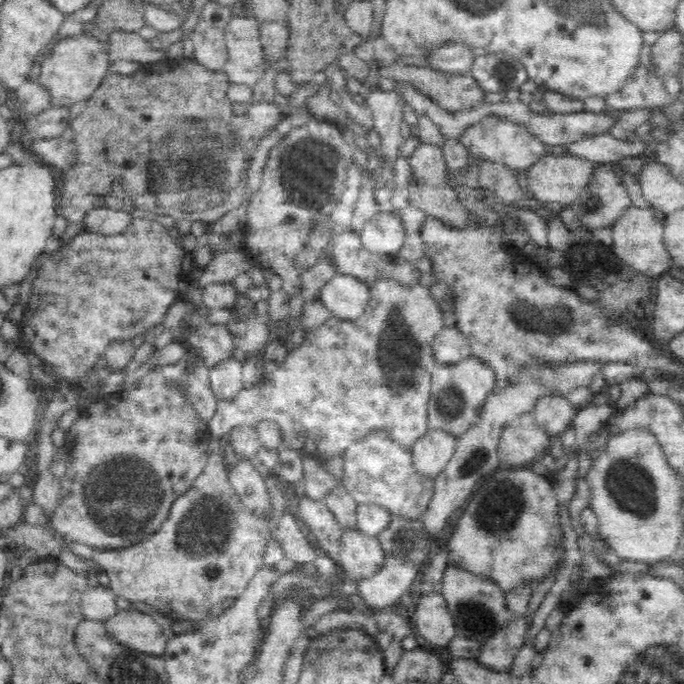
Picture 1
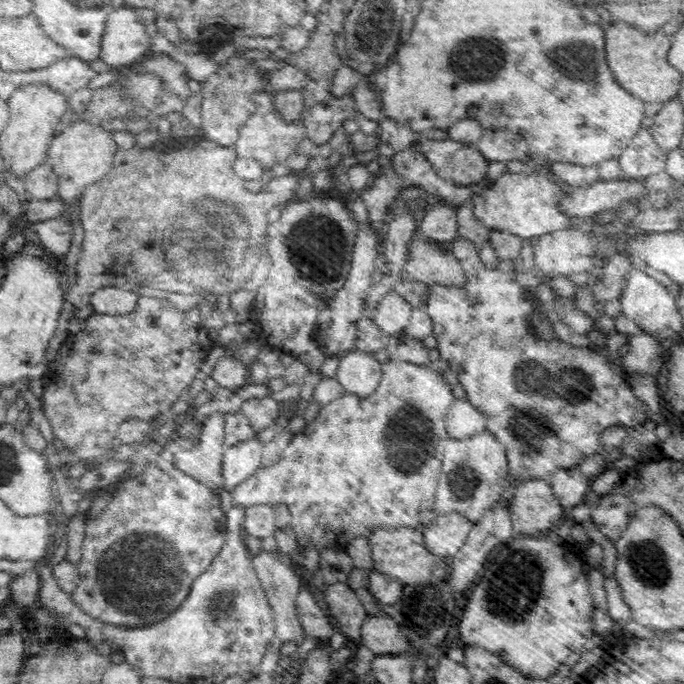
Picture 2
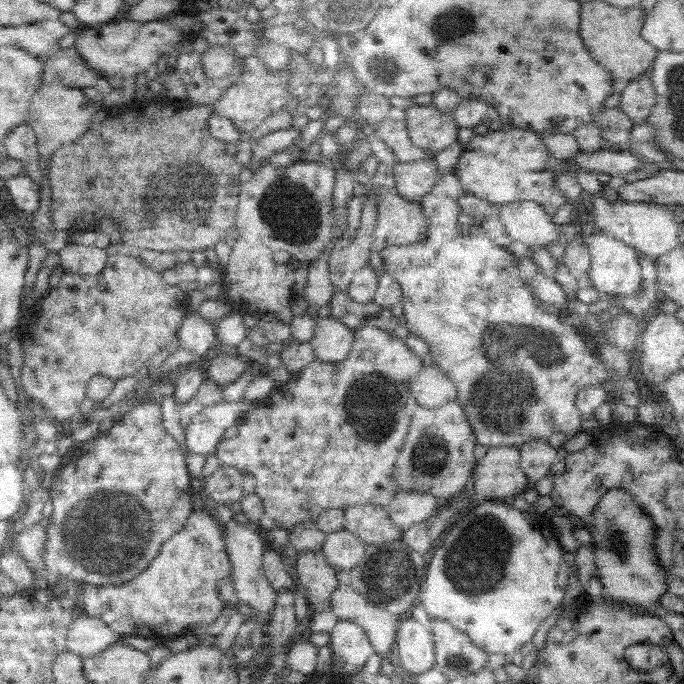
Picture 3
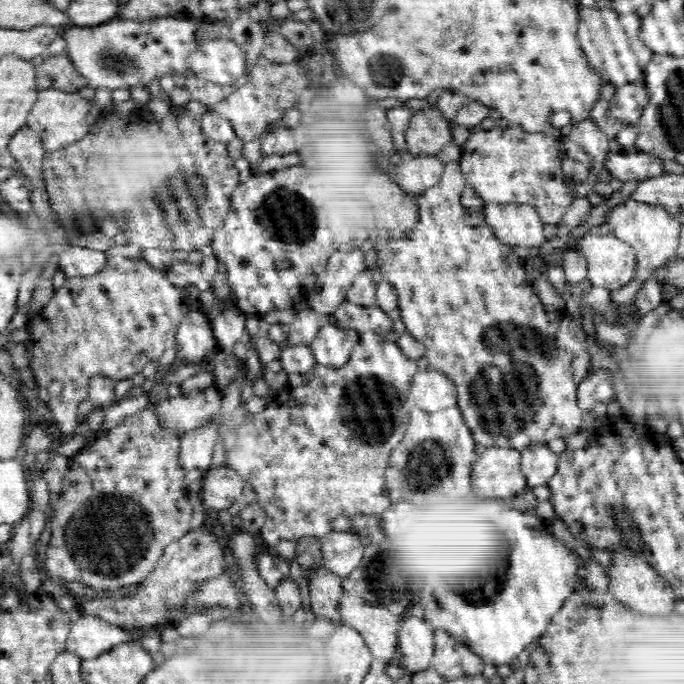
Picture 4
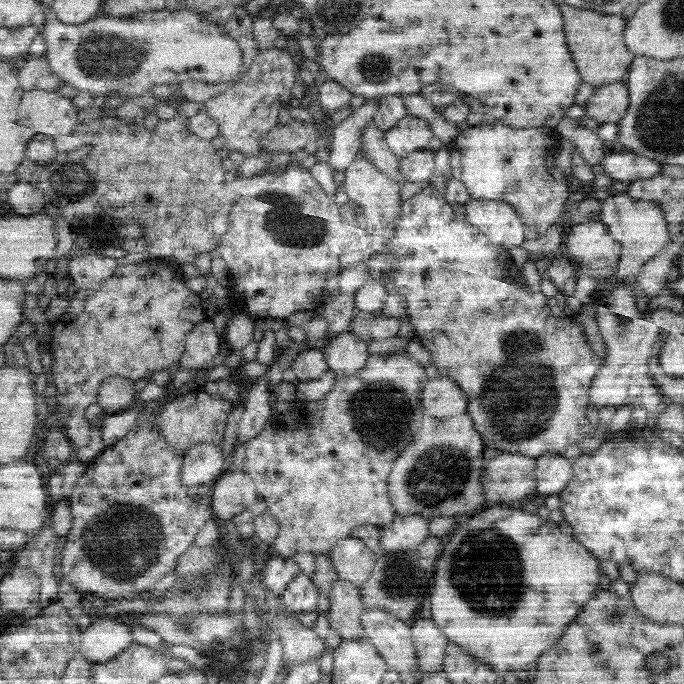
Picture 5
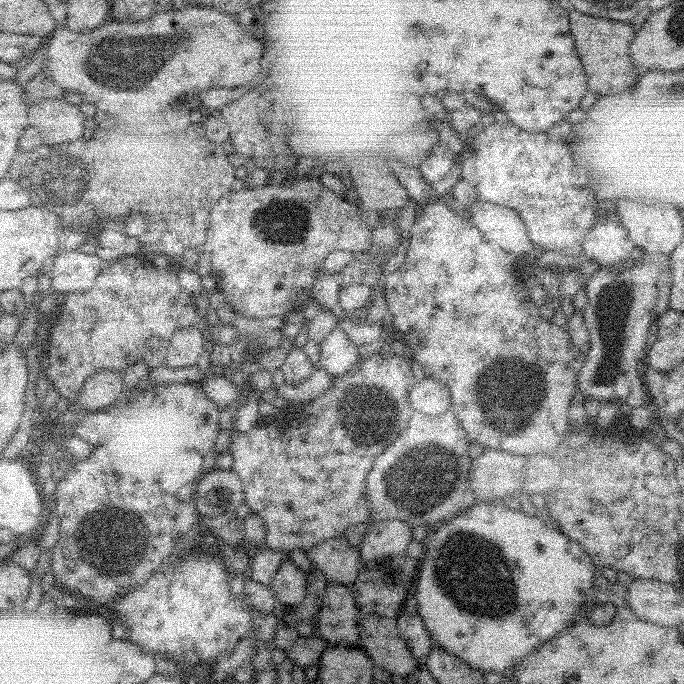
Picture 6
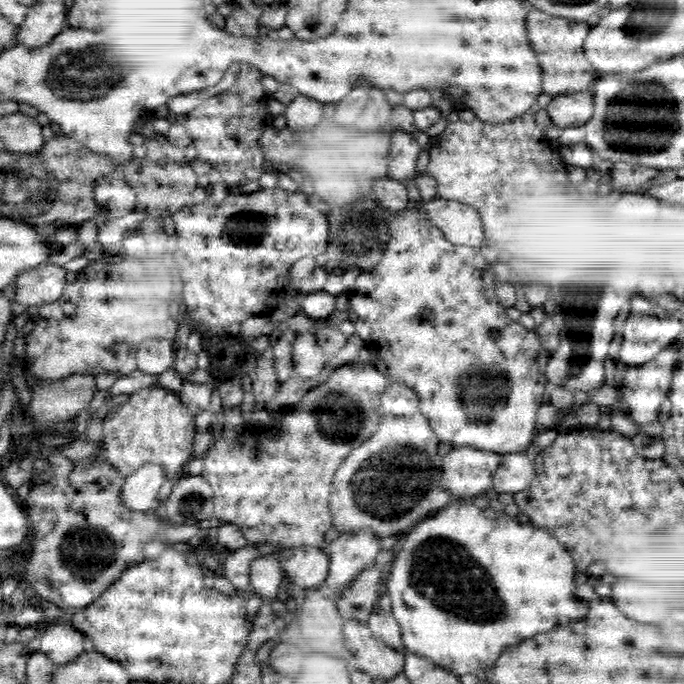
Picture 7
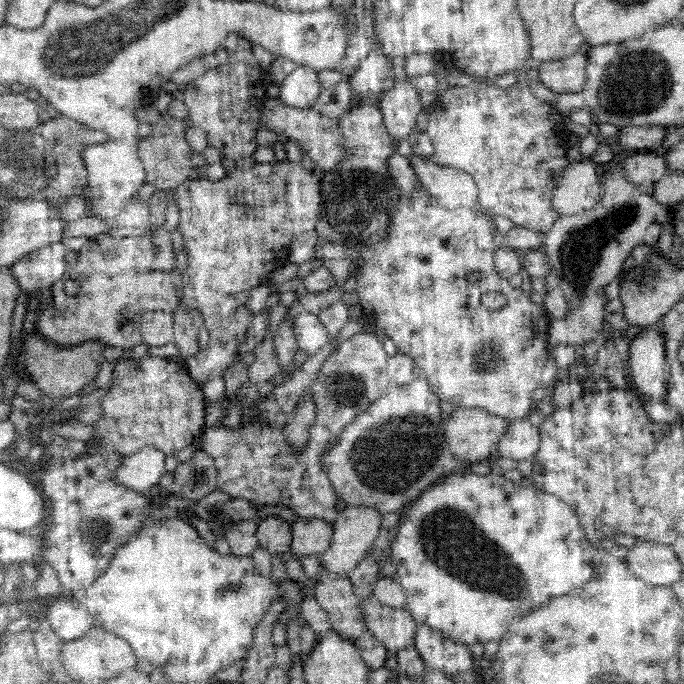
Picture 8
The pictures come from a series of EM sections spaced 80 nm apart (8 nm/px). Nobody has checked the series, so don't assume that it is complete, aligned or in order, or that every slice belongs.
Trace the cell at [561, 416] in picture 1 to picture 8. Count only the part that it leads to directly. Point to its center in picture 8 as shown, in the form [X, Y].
[520, 441]

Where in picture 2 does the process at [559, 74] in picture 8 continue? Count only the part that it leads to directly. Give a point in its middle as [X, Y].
[668, 127]

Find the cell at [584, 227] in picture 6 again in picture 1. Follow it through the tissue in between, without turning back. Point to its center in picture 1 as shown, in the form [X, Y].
[493, 140]

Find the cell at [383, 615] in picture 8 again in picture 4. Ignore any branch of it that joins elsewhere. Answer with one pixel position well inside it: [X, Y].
[381, 627]

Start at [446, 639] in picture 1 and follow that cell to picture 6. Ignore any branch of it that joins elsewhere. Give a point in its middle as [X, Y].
[412, 628]

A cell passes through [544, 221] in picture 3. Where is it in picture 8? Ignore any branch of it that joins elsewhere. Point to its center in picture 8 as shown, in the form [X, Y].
[456, 190]

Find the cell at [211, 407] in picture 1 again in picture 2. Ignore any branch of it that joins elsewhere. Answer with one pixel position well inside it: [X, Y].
[205, 462]

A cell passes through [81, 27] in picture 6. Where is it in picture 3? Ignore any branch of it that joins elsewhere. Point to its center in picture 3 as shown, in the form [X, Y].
[102, 0]

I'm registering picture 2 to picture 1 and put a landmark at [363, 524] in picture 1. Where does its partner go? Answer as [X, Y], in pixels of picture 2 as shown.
[380, 597]

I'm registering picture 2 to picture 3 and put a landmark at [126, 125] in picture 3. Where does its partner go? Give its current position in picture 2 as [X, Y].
[150, 169]

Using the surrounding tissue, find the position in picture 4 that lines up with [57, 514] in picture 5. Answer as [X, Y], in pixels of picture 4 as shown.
[45, 510]

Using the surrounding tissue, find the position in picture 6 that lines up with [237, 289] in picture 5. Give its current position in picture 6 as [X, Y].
[225, 285]

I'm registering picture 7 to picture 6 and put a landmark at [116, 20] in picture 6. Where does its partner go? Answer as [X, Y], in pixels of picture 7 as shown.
[76, 28]

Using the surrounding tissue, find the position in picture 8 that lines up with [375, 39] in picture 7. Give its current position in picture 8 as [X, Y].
[369, 6]

